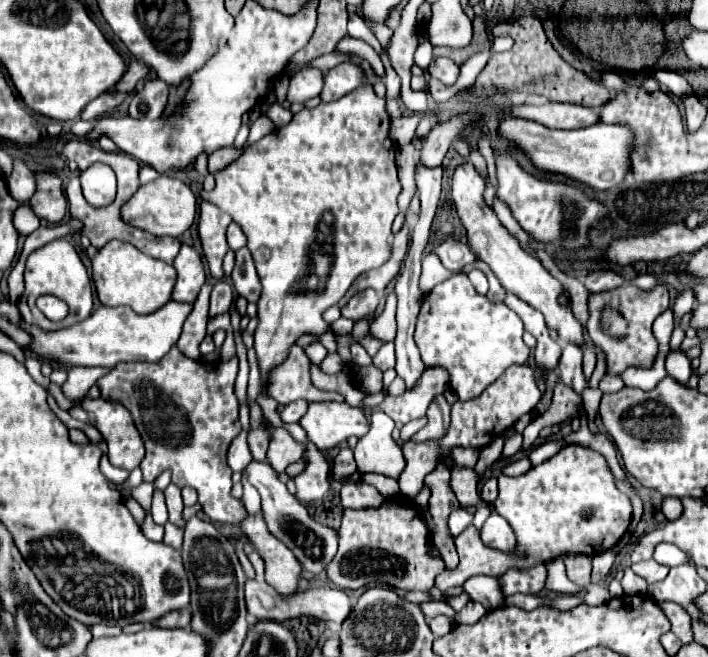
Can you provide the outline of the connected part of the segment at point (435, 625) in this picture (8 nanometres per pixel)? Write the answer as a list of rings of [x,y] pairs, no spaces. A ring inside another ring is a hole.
[[[435,616],[435,618],[431,618],[429,620],[429,628],[431,628],[431,632],[435,634],[435,636],[445,636],[447,632],[451,632],[451,628],[453,628],[453,618],[449,618],[449,616]]]

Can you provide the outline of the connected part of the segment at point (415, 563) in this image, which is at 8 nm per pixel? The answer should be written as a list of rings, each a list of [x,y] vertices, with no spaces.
[[[385,500],[379,508],[345,510],[339,526],[339,550],[327,566],[327,578],[341,590],[357,590],[369,586],[395,586],[401,590],[423,590],[433,586],[433,580],[443,572],[443,560],[427,554],[429,530],[421,522],[421,514],[413,504],[403,506],[403,500]]]

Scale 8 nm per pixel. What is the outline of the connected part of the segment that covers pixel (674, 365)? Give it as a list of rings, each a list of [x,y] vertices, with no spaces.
[[[671,350],[665,358],[665,368],[673,380],[677,380],[679,384],[687,384],[689,376],[691,376],[691,362],[683,352]]]

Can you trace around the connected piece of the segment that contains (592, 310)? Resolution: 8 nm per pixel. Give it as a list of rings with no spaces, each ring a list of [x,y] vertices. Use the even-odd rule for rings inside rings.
[[[627,284],[627,286],[611,290],[611,292],[599,292],[599,294],[589,296],[589,302],[587,302],[587,310],[589,310],[587,332],[589,332],[591,340],[607,354],[607,374],[619,376],[629,366],[635,366],[635,368],[651,368],[653,366],[657,352],[659,352],[659,342],[655,340],[651,326],[653,326],[653,320],[669,308],[669,302],[671,302],[669,290],[665,286],[655,286],[653,290],[639,290],[631,284]],[[603,308],[613,308],[625,318],[625,322],[629,326],[627,336],[615,338],[615,336],[607,334],[603,328],[599,328]]]

